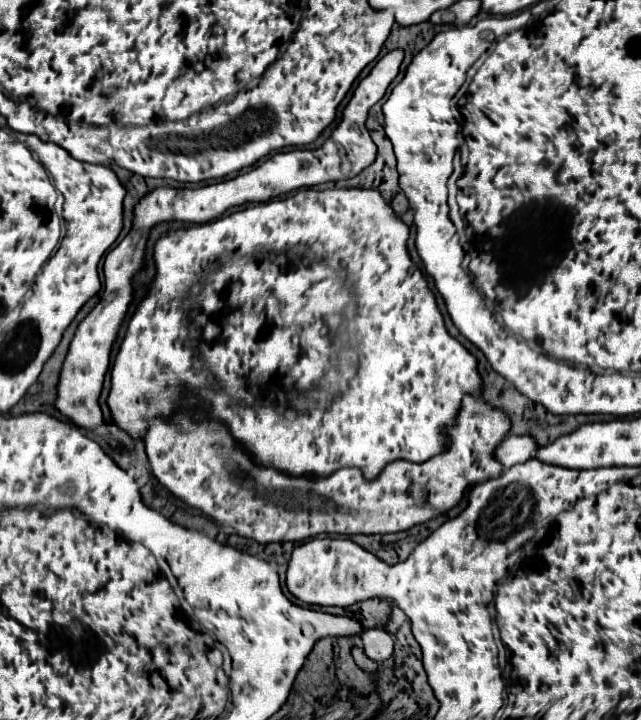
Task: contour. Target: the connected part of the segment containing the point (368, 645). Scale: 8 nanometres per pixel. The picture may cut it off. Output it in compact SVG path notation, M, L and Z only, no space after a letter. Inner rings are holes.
M374 628L374 630L366 630L360 634L362 638L362 648L364 648L364 654L374 660L374 662L382 662L386 658L392 656L392 648L394 648L394 642L390 638L390 634L382 628Z

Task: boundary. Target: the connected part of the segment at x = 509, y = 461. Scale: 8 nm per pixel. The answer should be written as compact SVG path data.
M516 436L514 438L506 438L502 440L502 444L498 444L498 450L496 452L496 460L504 466L504 468L510 468L514 464L522 464L524 460L532 458L532 454L536 454L538 446L534 442L534 438L528 438L528 436Z

